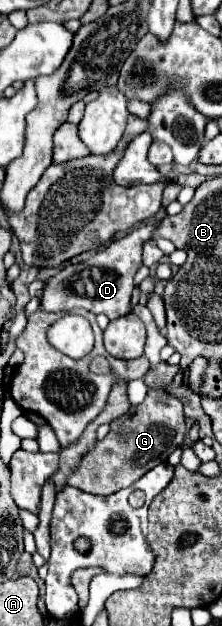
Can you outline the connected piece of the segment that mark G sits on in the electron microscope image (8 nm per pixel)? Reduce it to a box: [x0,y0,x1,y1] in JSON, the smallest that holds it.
[67,389,185,495]

